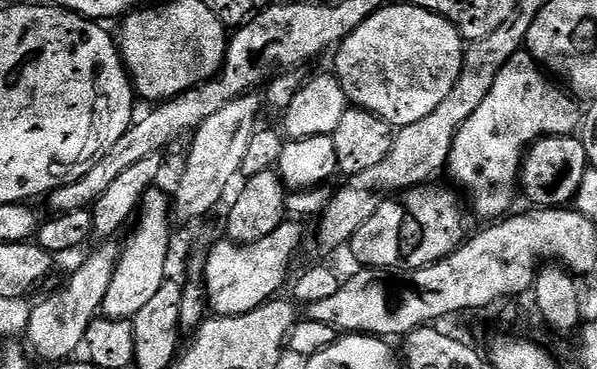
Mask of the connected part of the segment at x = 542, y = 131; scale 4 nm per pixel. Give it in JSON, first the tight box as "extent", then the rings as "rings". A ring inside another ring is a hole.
{"extent":[447,49,581,221],"rings":[[[522,49],[514,53],[514,57],[506,61],[506,65],[502,65],[498,77],[494,77],[494,85],[490,85],[490,93],[486,93],[486,98],[482,100],[482,105],[478,105],[478,109],[474,109],[474,113],[470,113],[470,117],[466,117],[466,121],[458,129],[448,153],[447,174],[452,174],[453,181],[472,198],[472,207],[478,218],[488,219],[484,221],[499,220],[513,210],[512,198],[518,195],[520,164],[523,163],[528,148],[549,135],[571,136],[575,132],[572,130],[575,127],[577,130],[581,123],[581,104],[567,90],[557,86],[545,74],[535,57]]]}

